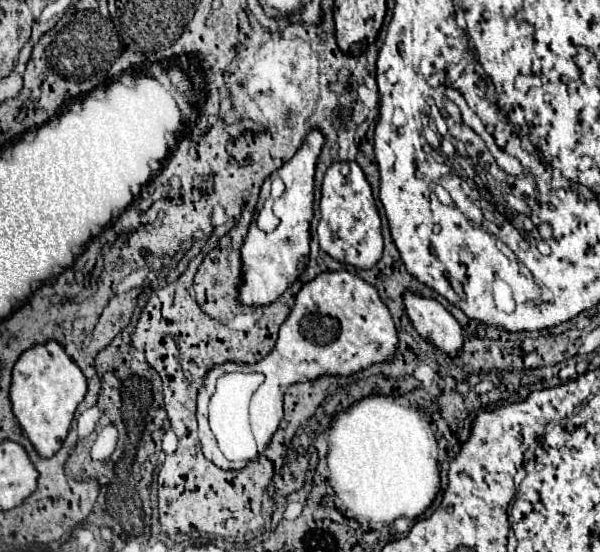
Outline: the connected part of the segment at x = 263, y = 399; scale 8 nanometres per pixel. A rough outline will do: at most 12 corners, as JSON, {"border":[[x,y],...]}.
{"border":[[347,270],[307,282],[251,398],[259,444],[283,394],[325,374],[393,362],[393,318]]}

